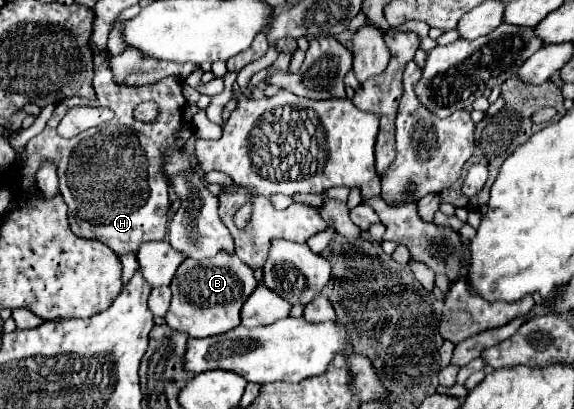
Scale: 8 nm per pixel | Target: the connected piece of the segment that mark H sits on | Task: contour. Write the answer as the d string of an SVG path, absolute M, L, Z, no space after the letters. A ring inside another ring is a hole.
M89 41L95 61L95 93L97 99L65 99L61 101L45 129L27 143L27 161L25 175L29 181L35 181L35 171L41 165L41 159L51 159L57 163L59 171L59 191L69 207L69 227L75 235L85 239L99 239L109 245L117 255L137 251L141 243L163 239L167 227L167 181L161 173L161 149L181 135L181 111L185 97L181 95L181 83L177 77L165 77L151 85L129 87L113 79L109 67L111 53L107 49L97 51ZM153 101L159 107L159 115L153 123L135 119L135 107ZM75 105L89 107L109 107L115 117L99 127L87 129L73 139L61 139L57 125L63 115Z

